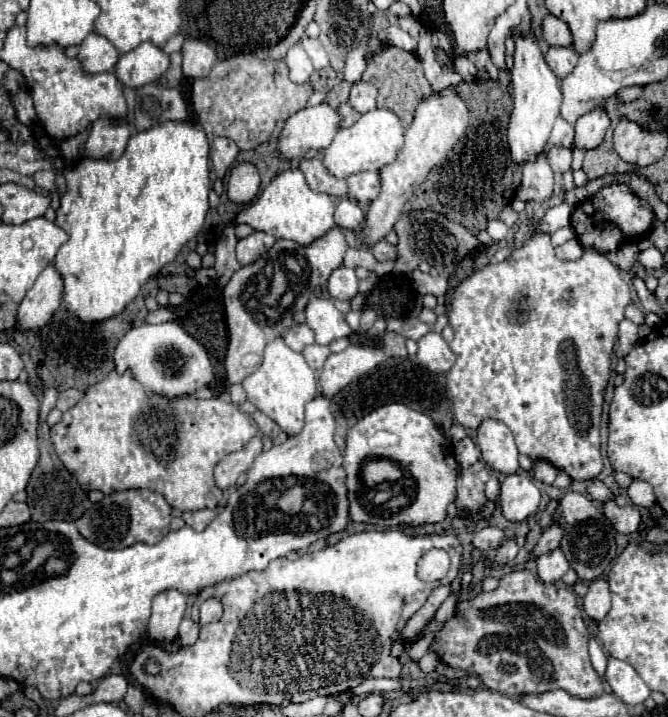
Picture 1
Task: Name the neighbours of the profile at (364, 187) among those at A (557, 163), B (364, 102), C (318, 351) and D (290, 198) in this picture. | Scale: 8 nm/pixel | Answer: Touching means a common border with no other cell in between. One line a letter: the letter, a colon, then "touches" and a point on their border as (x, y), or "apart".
A: apart
B: apart
C: apart
D: apart

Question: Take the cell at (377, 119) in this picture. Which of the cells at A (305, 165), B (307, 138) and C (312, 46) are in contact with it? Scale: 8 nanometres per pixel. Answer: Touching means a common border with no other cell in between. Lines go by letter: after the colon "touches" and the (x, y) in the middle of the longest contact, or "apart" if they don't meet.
A: touches (328, 170)
B: touches (331, 140)
C: apart

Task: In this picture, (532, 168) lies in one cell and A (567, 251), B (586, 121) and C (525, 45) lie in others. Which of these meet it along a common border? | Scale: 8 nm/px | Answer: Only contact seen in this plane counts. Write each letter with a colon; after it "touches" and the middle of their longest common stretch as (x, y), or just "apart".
A: apart
B: apart
C: touches (532, 159)

